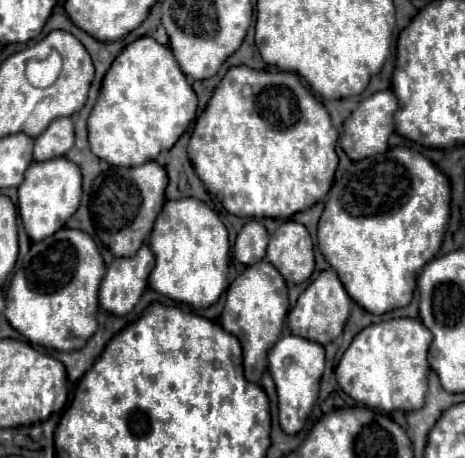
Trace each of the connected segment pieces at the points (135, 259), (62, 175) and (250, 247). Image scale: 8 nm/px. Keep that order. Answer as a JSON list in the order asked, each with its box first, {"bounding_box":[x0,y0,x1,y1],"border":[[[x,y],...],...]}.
[{"bounding_box":[99,246,155,316],"border":[[[141,246],[129,258],[115,258],[99,286],[99,304],[115,316],[129,314],[145,292],[153,266],[155,256],[149,246]]]},{"bounding_box":[19,158,81,240],"border":[[[55,158],[47,162],[33,162],[25,172],[25,180],[19,186],[19,216],[25,232],[31,240],[43,240],[55,234],[75,214],[81,202],[81,172],[77,164],[67,158]]]},{"bounding_box":[235,220,269,264],"border":[[[249,220],[237,234],[235,260],[239,260],[241,264],[257,264],[265,256],[267,242],[269,242],[269,234],[265,226],[257,220]]]}]

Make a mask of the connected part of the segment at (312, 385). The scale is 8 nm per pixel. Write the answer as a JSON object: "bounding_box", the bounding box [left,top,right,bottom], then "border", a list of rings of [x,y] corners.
{"bounding_box":[269,336,325,434],"border":[[[283,336],[275,342],[269,352],[269,372],[277,386],[279,396],[279,424],[287,434],[297,434],[307,416],[311,414],[317,396],[319,396],[319,380],[325,368],[325,348],[311,340],[303,340],[301,336]]]}

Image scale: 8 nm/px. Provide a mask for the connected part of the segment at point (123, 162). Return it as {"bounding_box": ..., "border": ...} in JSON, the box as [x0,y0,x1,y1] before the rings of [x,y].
{"bounding_box":[89,36,197,168],"border":[[[143,36],[125,46],[123,52],[113,60],[103,82],[105,82],[105,96],[101,86],[97,104],[89,116],[89,144],[91,152],[111,166],[131,168],[145,164],[147,160],[155,160],[159,152],[173,148],[173,144],[179,140],[179,136],[187,130],[187,126],[195,118],[197,96],[189,86],[185,74],[181,72],[171,48],[159,44],[149,36]]]}

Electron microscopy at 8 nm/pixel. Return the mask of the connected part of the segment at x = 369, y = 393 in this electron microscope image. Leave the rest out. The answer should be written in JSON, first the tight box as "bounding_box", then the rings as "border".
{"bounding_box":[335,318,431,413],"border":[[[393,318],[387,322],[371,324],[355,336],[351,346],[345,350],[341,362],[337,364],[335,368],[337,384],[356,402],[382,413],[391,413],[395,410],[403,410],[403,412],[419,410],[425,402],[425,392],[427,392],[429,344],[431,344],[431,332],[423,328],[423,322],[419,318]]]}

